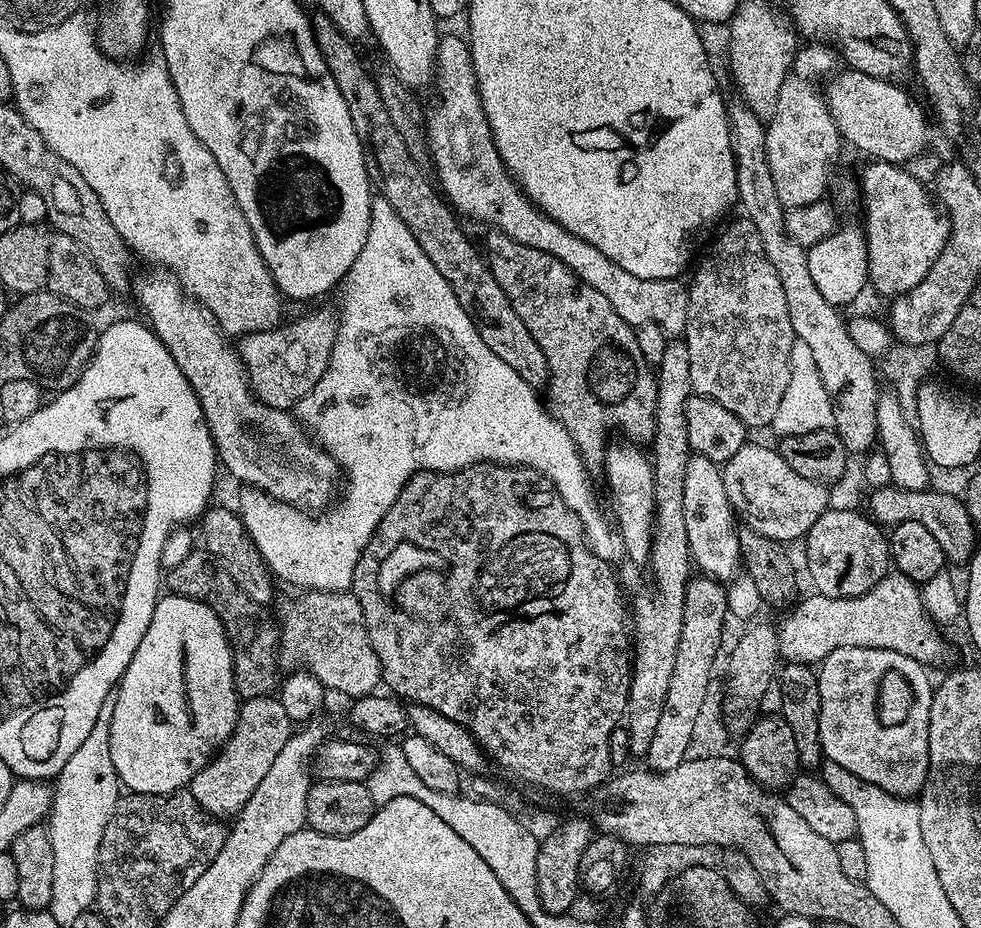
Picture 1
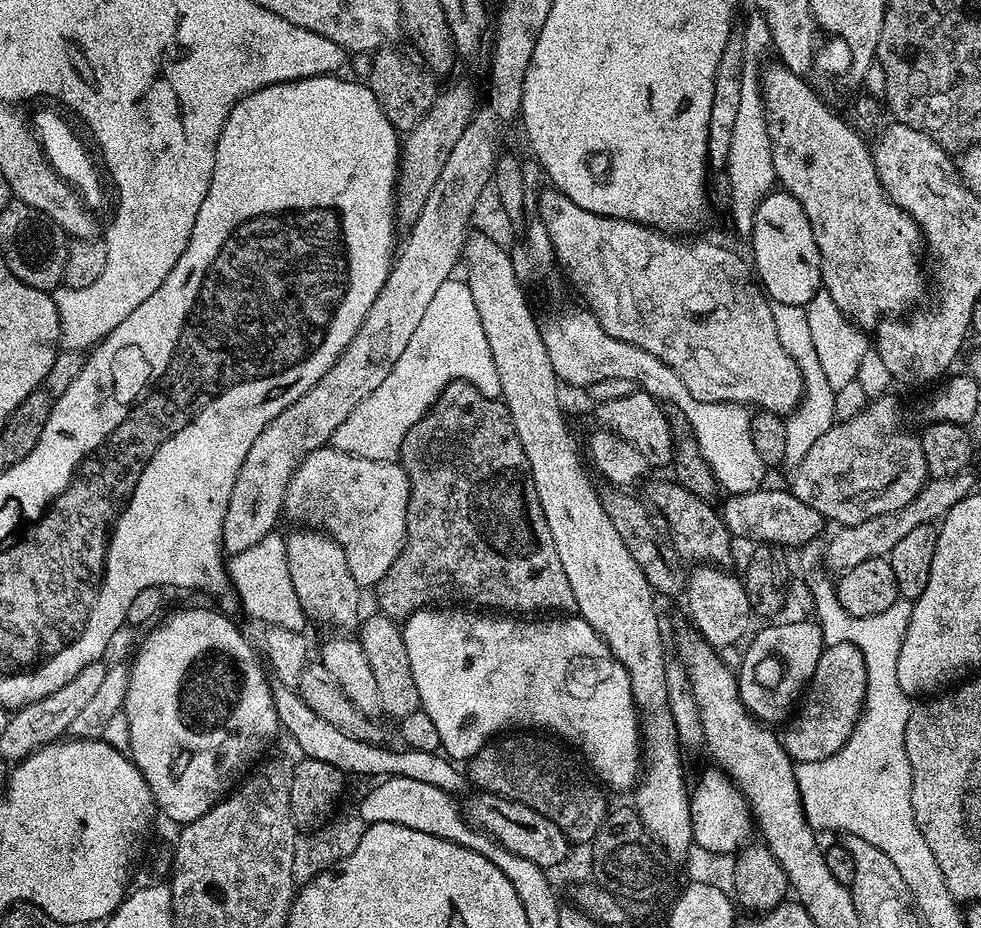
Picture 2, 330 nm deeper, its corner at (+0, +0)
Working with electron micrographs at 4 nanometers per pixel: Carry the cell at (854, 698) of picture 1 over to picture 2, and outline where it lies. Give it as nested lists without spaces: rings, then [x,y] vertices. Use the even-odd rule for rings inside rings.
[[[853,644],[825,647],[794,715],[787,721],[788,729],[782,732],[784,748],[796,764],[818,762],[842,750],[864,711],[867,677],[866,662],[862,662],[862,654]]]

